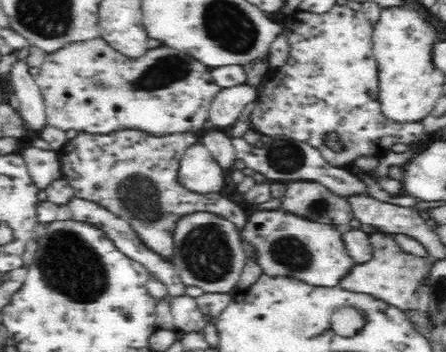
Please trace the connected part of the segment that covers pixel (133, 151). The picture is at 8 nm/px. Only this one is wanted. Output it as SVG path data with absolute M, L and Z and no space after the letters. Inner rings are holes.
M124 129L102 136L78 133L72 140L68 141L65 148L59 151L62 177L69 182L75 196L98 203L117 218L127 222L153 254L160 257L164 263L171 264L175 259L173 234L177 223L184 217L199 212L221 215L234 223L241 235L250 221L250 217L241 203L235 203L220 195L219 192L200 194L187 189L182 184L179 170L182 168L183 156L186 149L196 143L197 135L195 132L153 134L136 129Z

